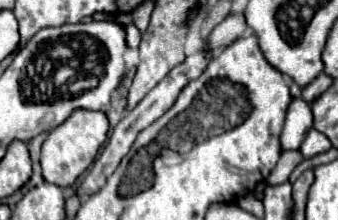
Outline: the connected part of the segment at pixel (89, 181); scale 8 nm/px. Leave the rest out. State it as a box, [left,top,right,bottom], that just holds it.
[76,49,210,197]

